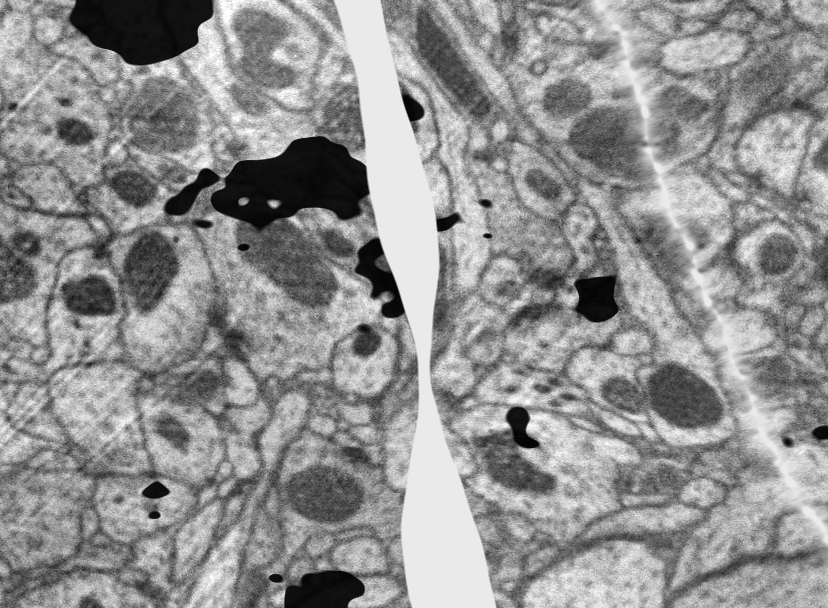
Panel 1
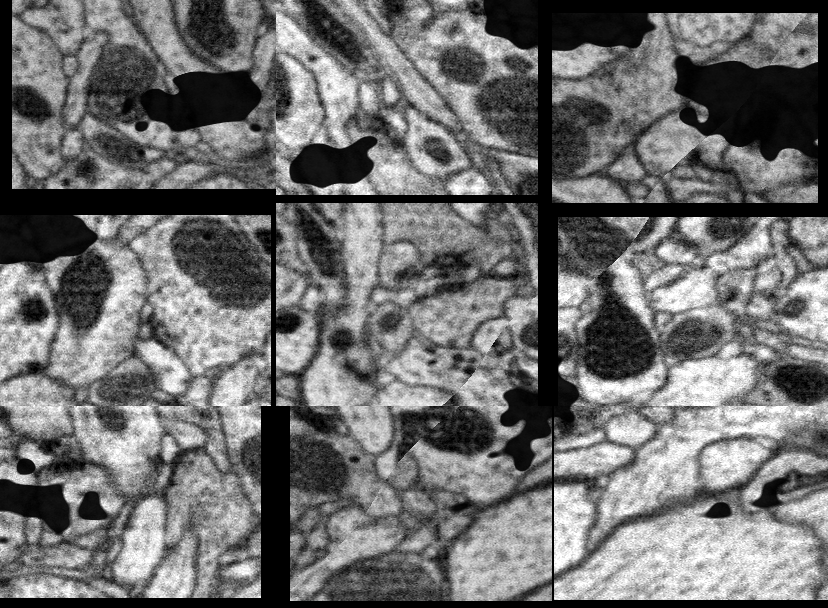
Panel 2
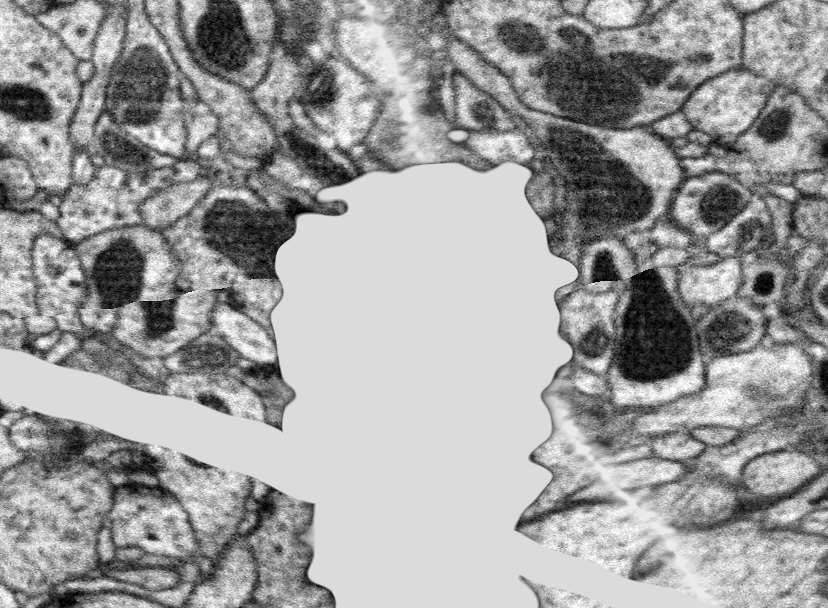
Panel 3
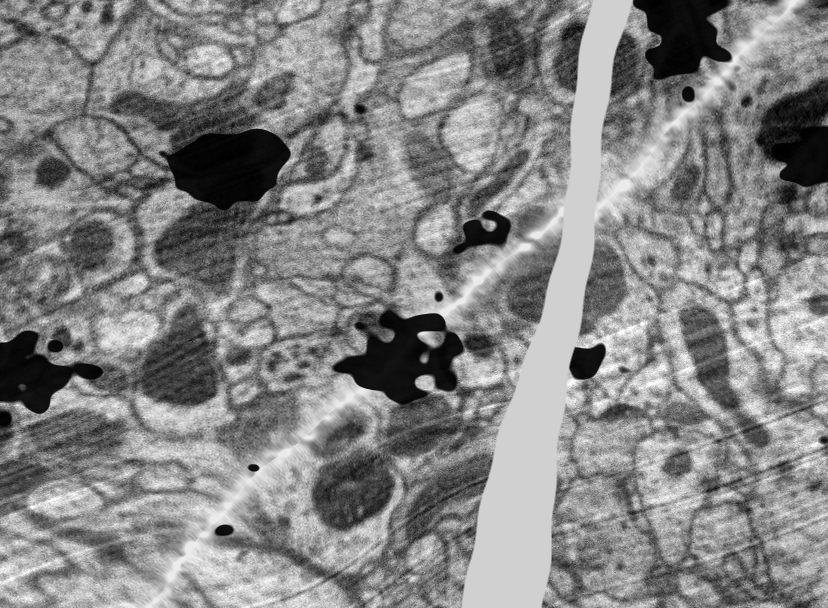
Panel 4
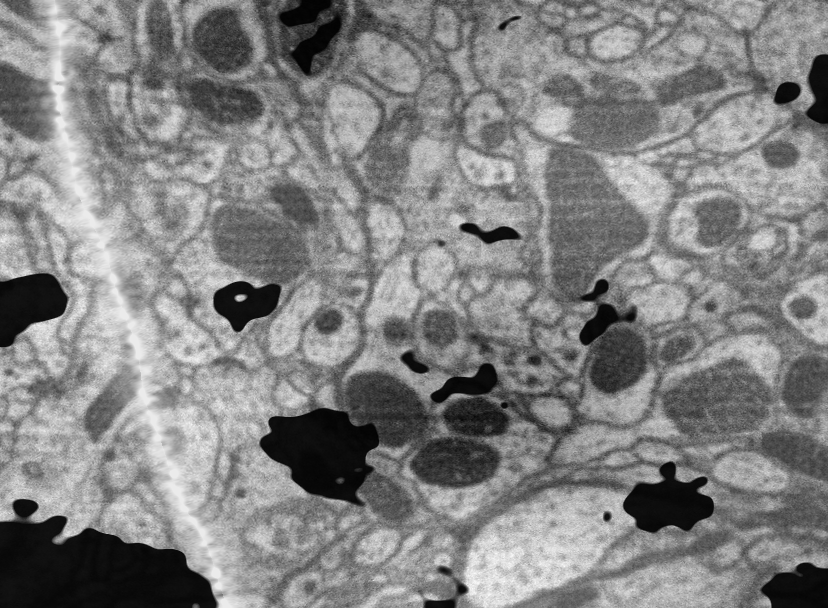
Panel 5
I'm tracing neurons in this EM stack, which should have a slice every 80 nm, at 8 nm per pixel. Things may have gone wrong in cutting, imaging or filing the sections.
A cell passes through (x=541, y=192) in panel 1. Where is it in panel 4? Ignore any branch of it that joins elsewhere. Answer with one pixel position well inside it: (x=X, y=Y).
(x=320, y=157)

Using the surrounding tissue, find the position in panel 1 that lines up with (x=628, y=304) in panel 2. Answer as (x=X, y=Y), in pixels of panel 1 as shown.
(x=684, y=357)

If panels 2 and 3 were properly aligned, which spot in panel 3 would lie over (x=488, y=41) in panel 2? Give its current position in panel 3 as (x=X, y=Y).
(x=540, y=8)

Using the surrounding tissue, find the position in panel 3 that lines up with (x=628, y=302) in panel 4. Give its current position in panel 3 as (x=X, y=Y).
(x=199, y=253)

